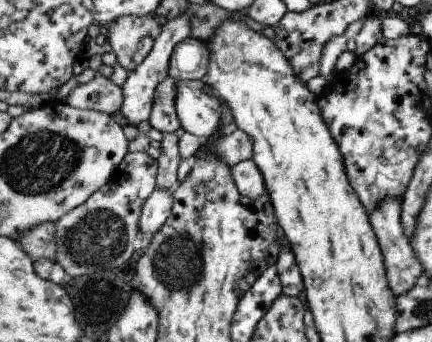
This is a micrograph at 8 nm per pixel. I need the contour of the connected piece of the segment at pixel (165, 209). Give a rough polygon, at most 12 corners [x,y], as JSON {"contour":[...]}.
{"contour":[[157,189],[144,204],[141,233],[155,234],[174,207],[173,190]]}

